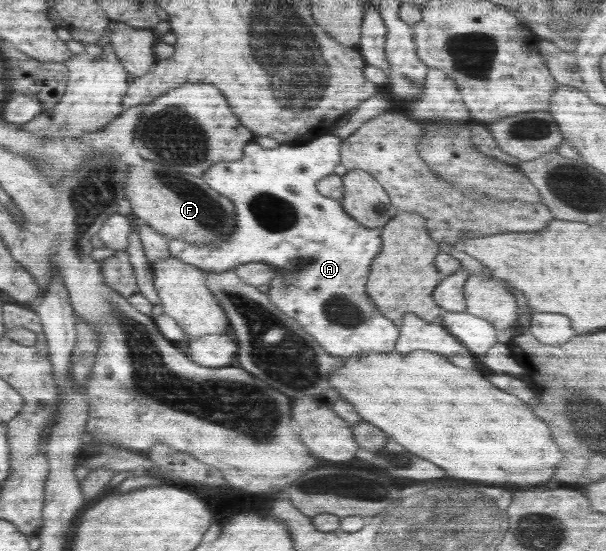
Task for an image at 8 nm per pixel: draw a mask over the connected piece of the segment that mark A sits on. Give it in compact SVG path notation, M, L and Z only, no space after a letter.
M328 133L309 142L281 144L274 149L265 149L257 143L247 144L243 157L211 165L211 169L201 175L211 189L228 197L235 206L234 230L218 244L191 245L183 238L167 238L170 255L205 272L223 273L255 261L268 263L279 274L265 288L273 305L295 319L327 353L357 357L364 354L363 351L393 351L400 327L377 309L366 292L371 262L382 248L380 228L363 227L341 207L338 199L327 197L316 188L318 181L340 164L341 143L339 137Z

